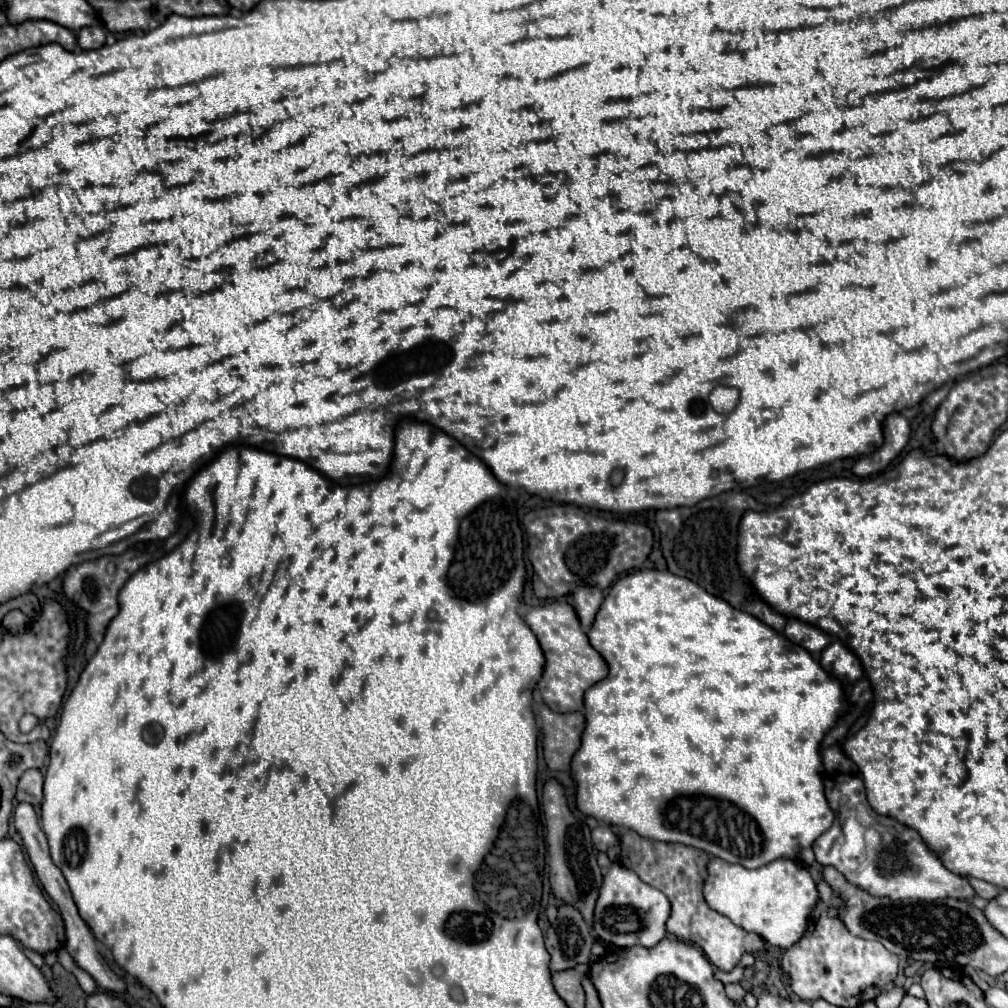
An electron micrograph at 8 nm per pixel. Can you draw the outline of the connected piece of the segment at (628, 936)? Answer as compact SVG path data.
M613 864L609 868L609 872L605 874L603 878L603 886L599 890L599 898L597 898L597 904L595 904L595 914L593 914L593 930L597 932L597 942L593 944L593 950L591 950L591 960L599 960L605 950L603 950L603 942L609 942L609 944L615 944L615 946L621 946L621 948L629 948L629 946L655 946L663 936L665 936L665 920L669 916L669 900L667 896L641 882L639 876L631 870L627 870L625 866L621 864Z

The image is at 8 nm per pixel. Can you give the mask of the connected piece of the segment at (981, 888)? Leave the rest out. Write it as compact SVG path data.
M967 878L967 880L971 882L971 886L975 888L975 892L977 892L981 898L993 900L993 898L999 896L999 888L997 888L997 886L993 886L993 884L989 884L989 882L983 882L983 880L975 880L975 878Z

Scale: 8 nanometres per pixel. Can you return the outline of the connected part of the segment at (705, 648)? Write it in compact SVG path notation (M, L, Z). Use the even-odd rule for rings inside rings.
M637 570L619 578L601 604L595 624L589 630L589 640L593 648L607 660L609 676L585 692L587 736L583 736L583 744L575 754L573 768L573 776L577 780L577 808L583 814L595 816L597 820L613 826L631 828L639 836L651 840L679 842L705 850L711 856L739 864L743 868L761 868L779 858L797 860L801 850L811 848L811 844L827 828L831 828L835 812L831 810L825 796L825 768L819 748L837 720L849 712L851 704L847 702L843 682L827 674L811 652L791 644L783 634L763 624L759 618L745 614L725 600L709 594L693 580L661 570Z

